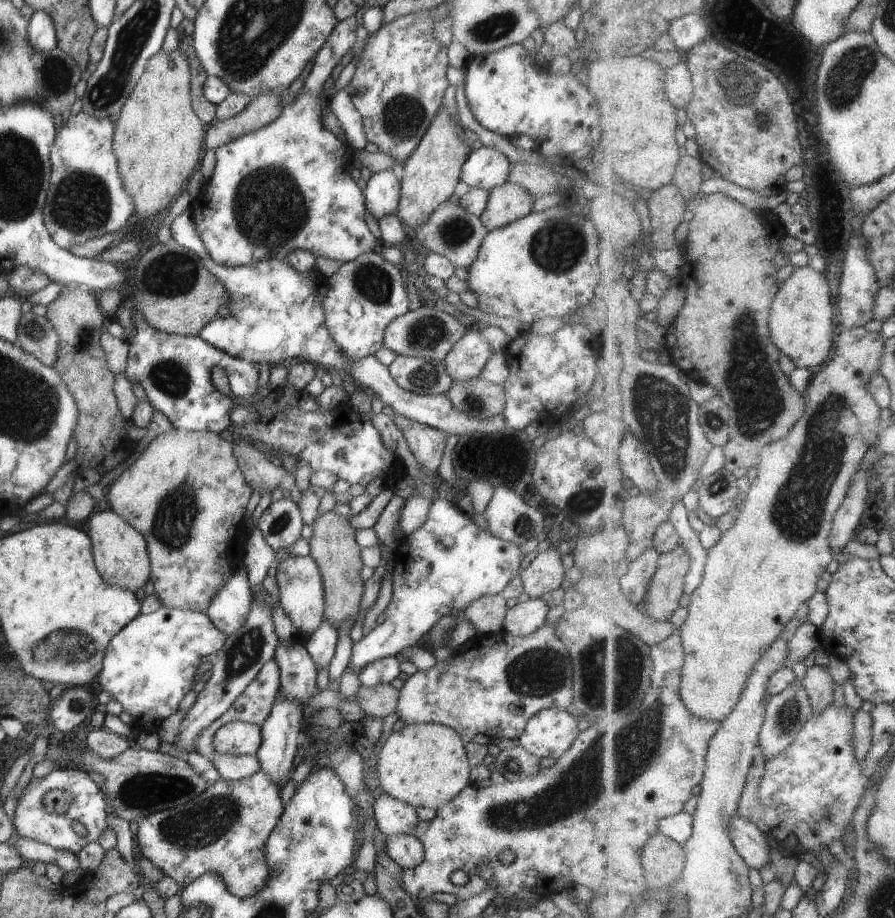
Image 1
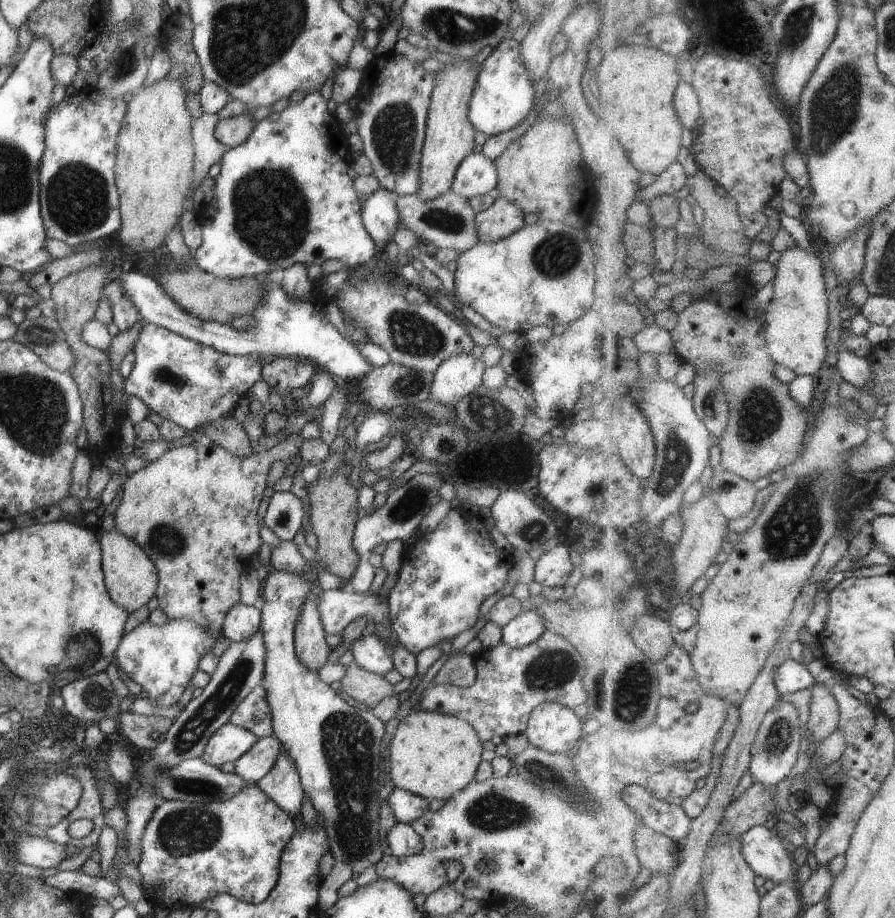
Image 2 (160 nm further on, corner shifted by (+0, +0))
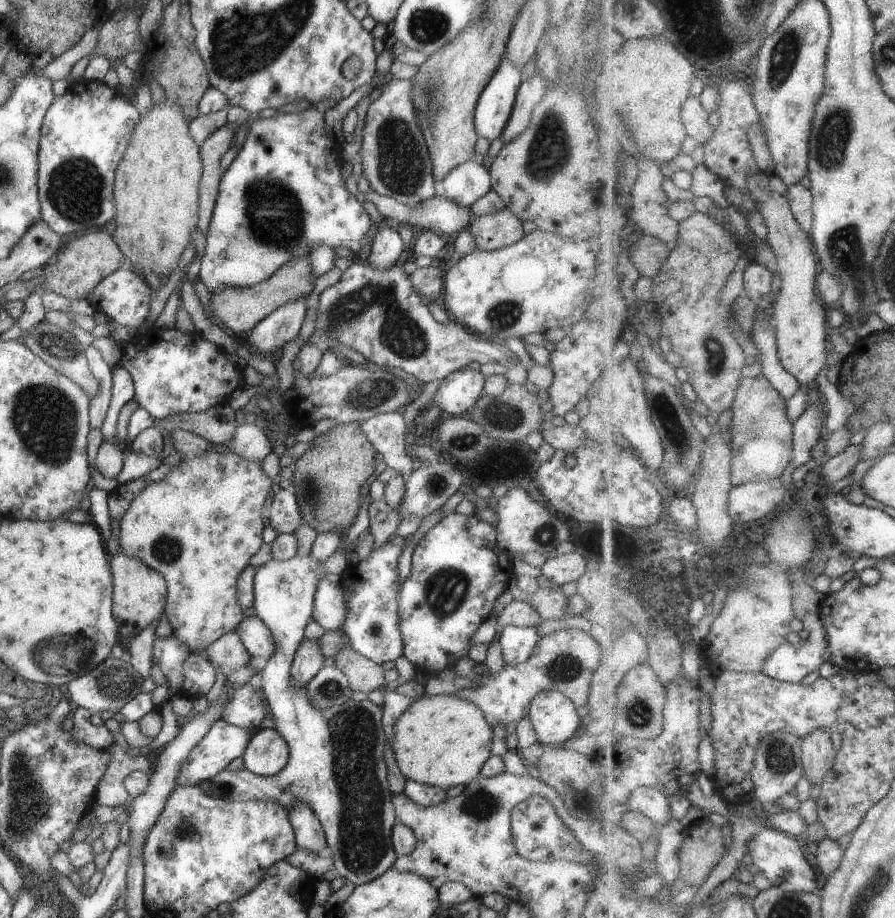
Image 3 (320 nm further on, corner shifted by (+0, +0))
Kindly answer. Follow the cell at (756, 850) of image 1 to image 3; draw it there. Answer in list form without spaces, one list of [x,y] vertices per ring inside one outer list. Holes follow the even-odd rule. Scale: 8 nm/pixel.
[[[765,828],[749,844],[752,862],[770,881],[771,886],[785,889],[792,893],[821,893],[822,879],[809,867],[801,846],[791,835],[775,829]]]

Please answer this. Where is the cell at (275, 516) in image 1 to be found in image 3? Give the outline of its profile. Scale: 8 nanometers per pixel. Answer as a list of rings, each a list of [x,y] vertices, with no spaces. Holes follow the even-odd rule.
[[[279,489],[272,497],[267,520],[270,528],[277,534],[295,532],[303,523],[296,496],[293,496],[288,489]]]

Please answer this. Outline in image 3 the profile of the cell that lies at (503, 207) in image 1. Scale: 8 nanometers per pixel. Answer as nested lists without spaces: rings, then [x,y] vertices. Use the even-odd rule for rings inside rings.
[[[505,207],[496,213],[476,217],[469,224],[476,248],[482,251],[497,250],[519,240],[524,235],[522,221]]]

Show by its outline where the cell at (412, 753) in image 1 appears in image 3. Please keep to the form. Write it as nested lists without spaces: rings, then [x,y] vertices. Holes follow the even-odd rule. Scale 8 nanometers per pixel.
[[[451,693],[424,694],[413,699],[396,718],[390,731],[391,747],[400,773],[407,779],[436,786],[446,790],[457,785],[466,785],[480,771],[480,766],[489,758],[492,728],[484,719],[479,707]]]

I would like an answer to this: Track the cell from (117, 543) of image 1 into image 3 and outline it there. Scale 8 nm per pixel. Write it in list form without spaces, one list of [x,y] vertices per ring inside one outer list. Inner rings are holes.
[[[121,551],[116,555],[107,555],[110,573],[112,574],[112,615],[117,624],[117,636],[120,640],[127,640],[141,632],[148,624],[159,622],[163,614],[164,601],[166,600],[165,579],[155,570],[145,566],[140,560],[125,556]]]

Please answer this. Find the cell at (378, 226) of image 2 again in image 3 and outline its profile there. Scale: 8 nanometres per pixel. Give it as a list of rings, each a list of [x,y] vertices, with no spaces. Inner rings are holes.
[[[382,220],[376,225],[366,260],[371,268],[384,271],[400,262],[405,255],[405,247],[397,235],[394,224],[388,220]]]

